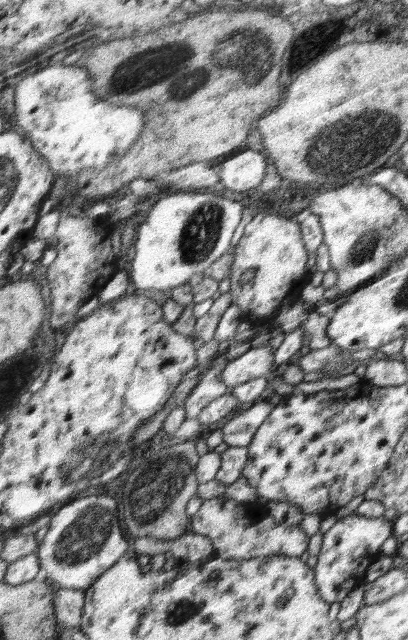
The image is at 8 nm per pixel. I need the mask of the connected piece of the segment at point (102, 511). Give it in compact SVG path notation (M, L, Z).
M102 492L74 499L52 512L53 521L39 550L43 577L62 588L85 592L92 588L132 546L126 540L118 512L116 498L110 494L102 496Z

